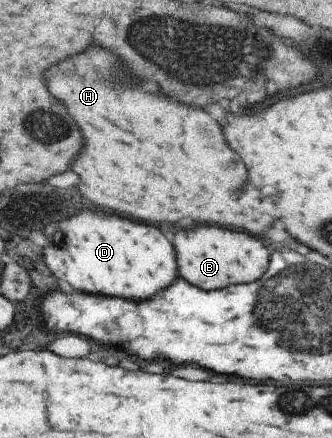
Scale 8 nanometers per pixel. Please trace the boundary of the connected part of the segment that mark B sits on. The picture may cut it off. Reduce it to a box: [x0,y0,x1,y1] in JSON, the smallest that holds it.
[174,226,268,290]

